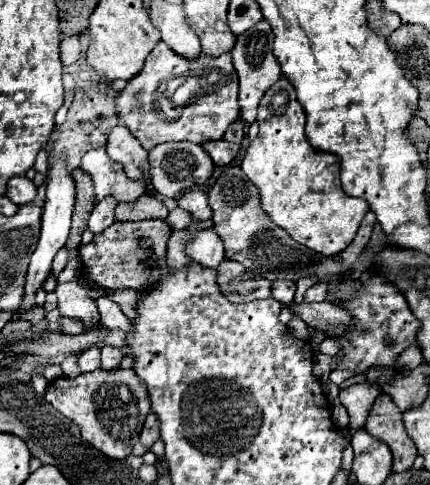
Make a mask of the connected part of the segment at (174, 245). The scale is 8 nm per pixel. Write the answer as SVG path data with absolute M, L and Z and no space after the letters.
M172 231L170 241L168 241L168 265L176 267L184 267L186 261L190 261L184 253L184 239L186 239L186 231Z

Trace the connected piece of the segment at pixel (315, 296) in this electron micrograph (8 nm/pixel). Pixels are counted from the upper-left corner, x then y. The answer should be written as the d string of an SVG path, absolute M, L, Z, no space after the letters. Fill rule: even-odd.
M316 283L312 285L306 295L304 295L304 301L308 303L314 303L314 301L324 301L326 299L326 283Z

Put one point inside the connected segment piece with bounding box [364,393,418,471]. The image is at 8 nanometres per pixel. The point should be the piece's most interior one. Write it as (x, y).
(384, 422)

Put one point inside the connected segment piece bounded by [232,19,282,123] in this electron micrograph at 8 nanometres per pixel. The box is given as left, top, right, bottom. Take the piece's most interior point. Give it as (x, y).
(257, 68)

